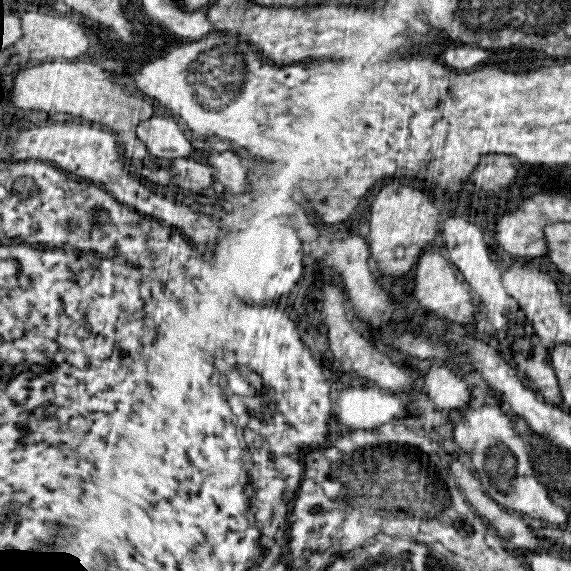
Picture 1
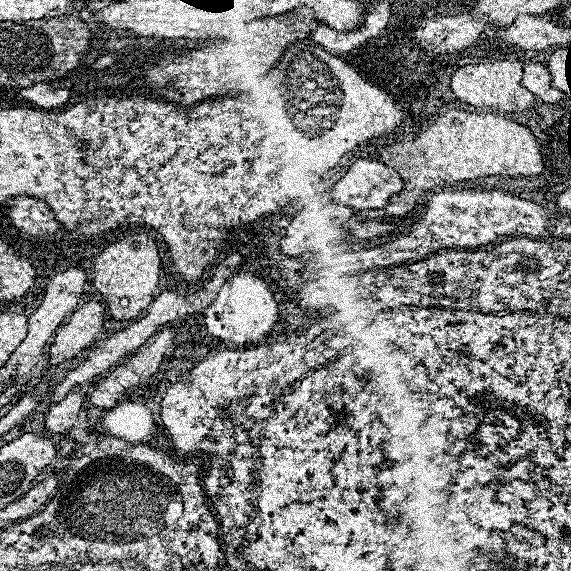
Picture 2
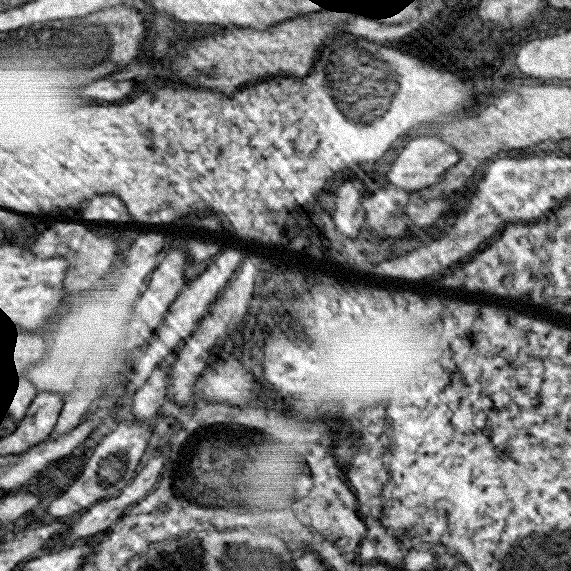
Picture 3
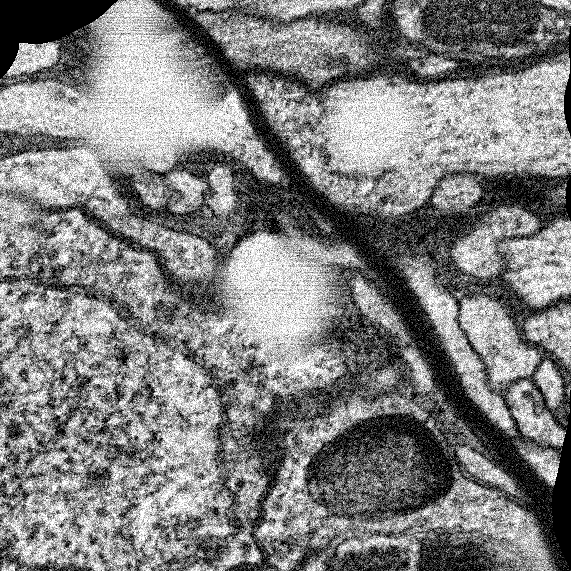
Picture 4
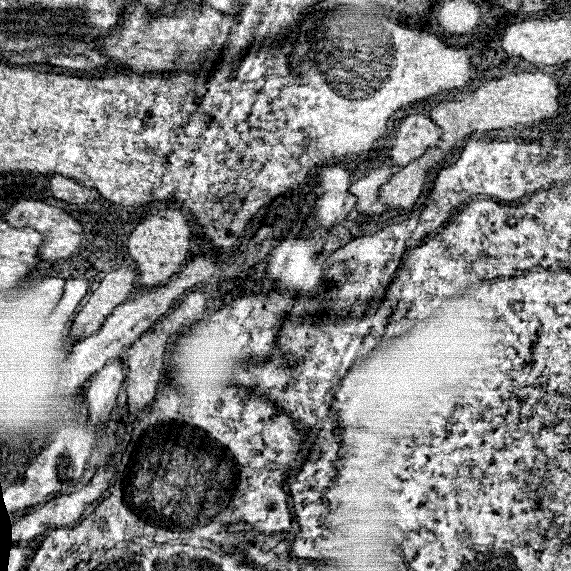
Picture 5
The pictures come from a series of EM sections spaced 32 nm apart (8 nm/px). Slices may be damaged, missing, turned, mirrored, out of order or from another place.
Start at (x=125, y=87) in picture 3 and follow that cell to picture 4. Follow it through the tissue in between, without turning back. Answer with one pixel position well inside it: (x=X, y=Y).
(x=434, y=64)

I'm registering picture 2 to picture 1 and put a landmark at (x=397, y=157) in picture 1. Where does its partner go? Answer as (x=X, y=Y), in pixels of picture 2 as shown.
(x=137, y=203)

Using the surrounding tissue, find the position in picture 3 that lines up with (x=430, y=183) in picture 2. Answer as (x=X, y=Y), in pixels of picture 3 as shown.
(x=487, y=153)

